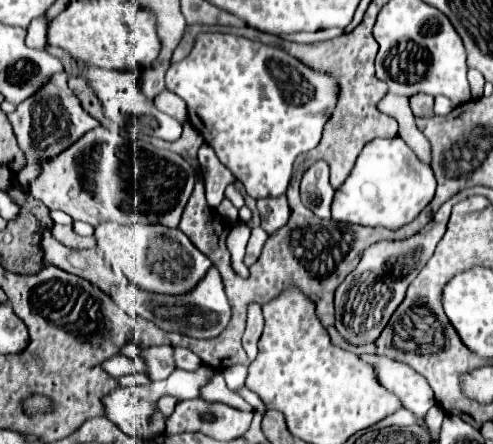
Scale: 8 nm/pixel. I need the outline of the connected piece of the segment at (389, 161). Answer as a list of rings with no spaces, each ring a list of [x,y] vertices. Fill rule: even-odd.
[[[400,136],[376,138],[362,148],[352,172],[336,190],[332,202],[332,218],[338,222],[396,230],[412,222],[430,204],[434,192],[436,178],[432,168],[422,164],[422,160]]]

